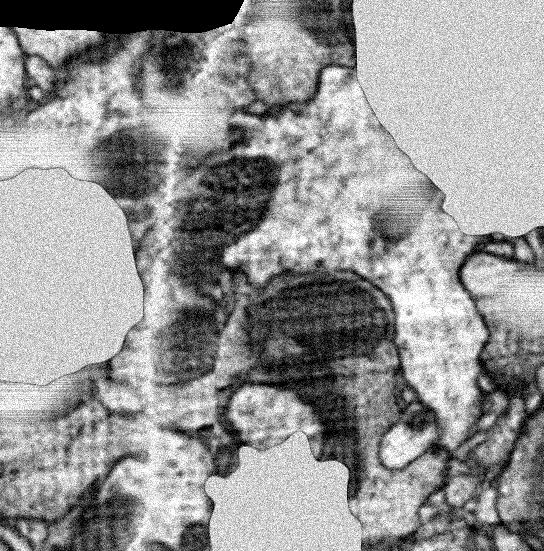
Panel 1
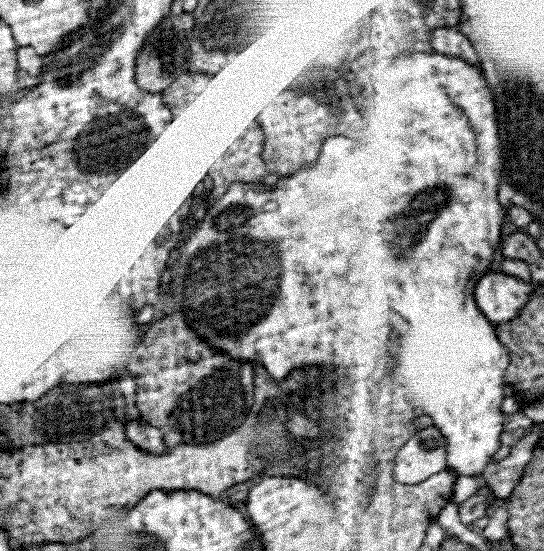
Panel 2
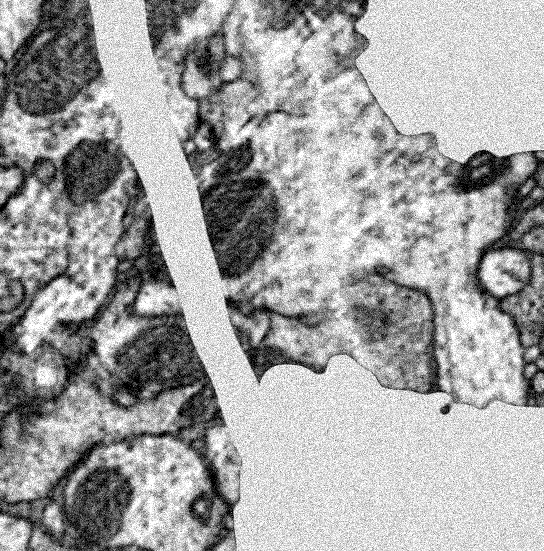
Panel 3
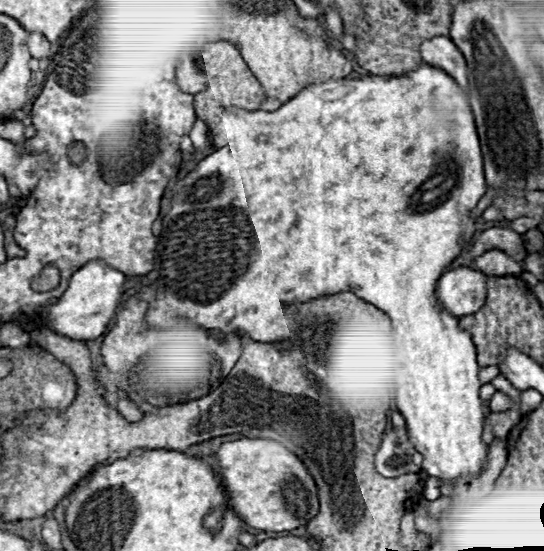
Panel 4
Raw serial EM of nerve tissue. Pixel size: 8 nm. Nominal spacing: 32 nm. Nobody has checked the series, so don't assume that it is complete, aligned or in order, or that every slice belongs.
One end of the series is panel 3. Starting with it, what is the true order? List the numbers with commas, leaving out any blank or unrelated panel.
3, 4, 2, 1

